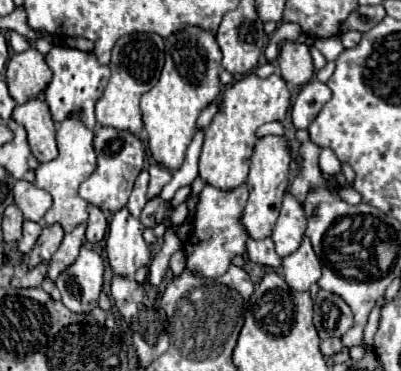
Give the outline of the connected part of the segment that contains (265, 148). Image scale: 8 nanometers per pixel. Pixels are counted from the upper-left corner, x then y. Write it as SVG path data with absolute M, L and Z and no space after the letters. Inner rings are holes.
M265 136L255 144L255 150L251 156L251 168L247 176L249 198L241 214L243 228L255 240L269 238L273 232L273 226L277 222L279 208L281 208L281 198L289 190L289 162L291 162L291 150L289 150L287 138Z

